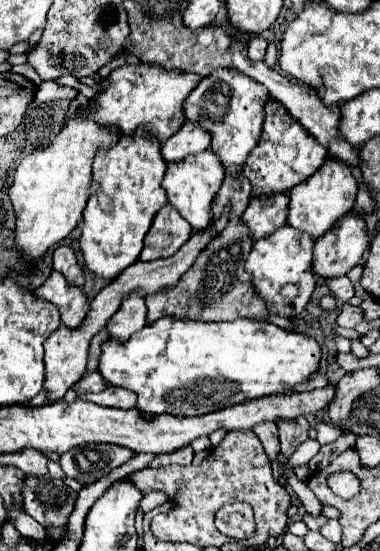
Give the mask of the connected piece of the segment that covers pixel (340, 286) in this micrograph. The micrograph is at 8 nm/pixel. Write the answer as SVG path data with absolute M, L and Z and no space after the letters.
M337 277L333 281L327 281L327 285L329 285L331 293L343 303L347 303L355 295L355 289L353 289L353 283L349 281L349 277Z

